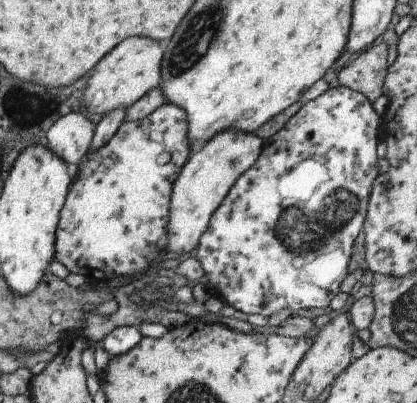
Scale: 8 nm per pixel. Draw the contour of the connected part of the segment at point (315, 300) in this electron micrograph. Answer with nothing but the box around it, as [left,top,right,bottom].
[195,85,382,318]

